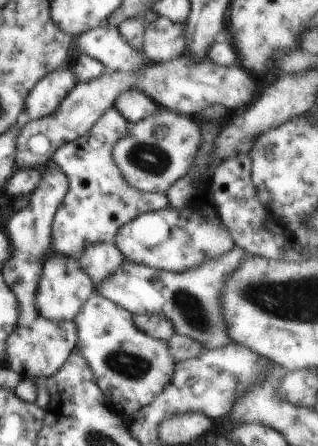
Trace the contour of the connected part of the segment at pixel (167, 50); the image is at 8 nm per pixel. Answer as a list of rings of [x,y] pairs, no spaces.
[[[159,18],[149,27],[146,26],[143,42],[143,56],[148,63],[165,63],[182,56],[186,46],[185,25],[172,21],[172,18]]]

